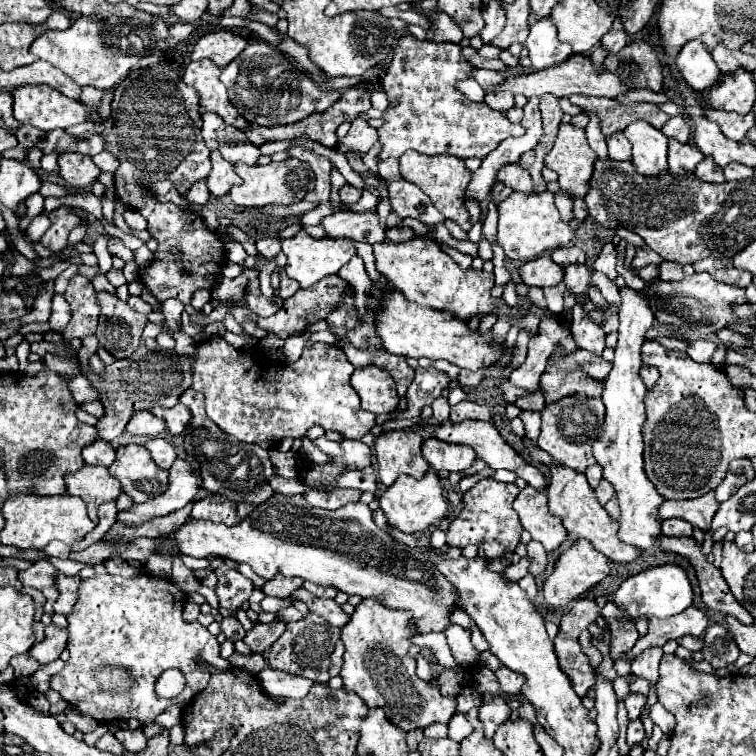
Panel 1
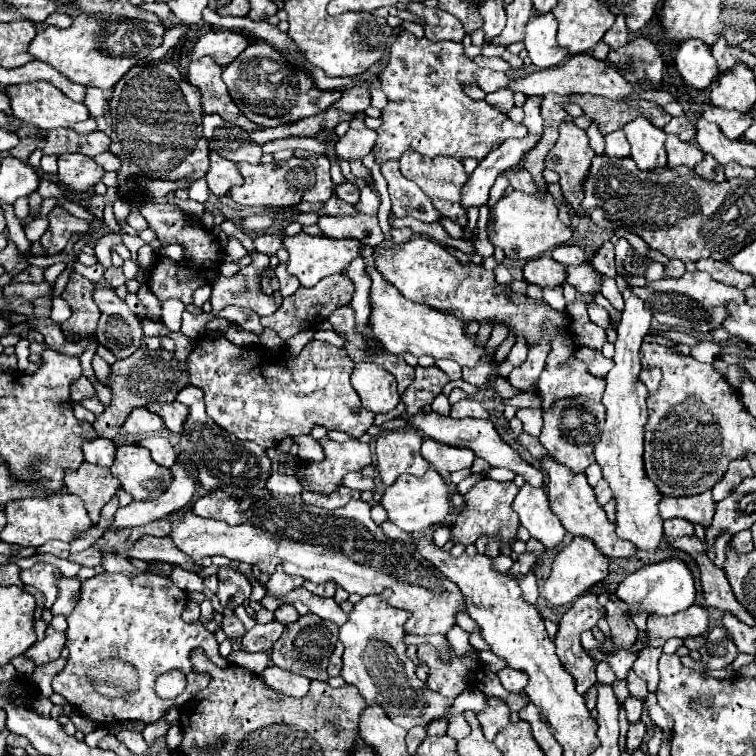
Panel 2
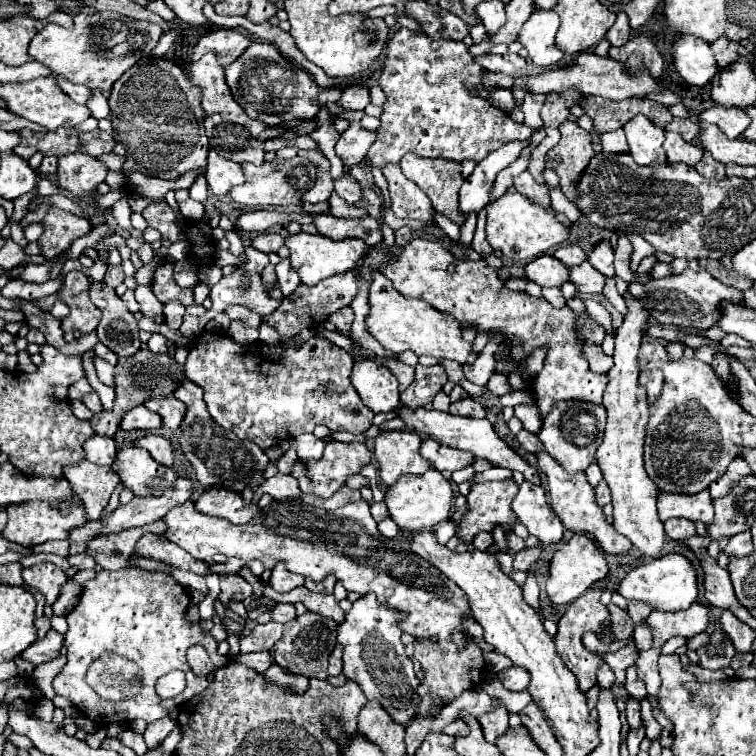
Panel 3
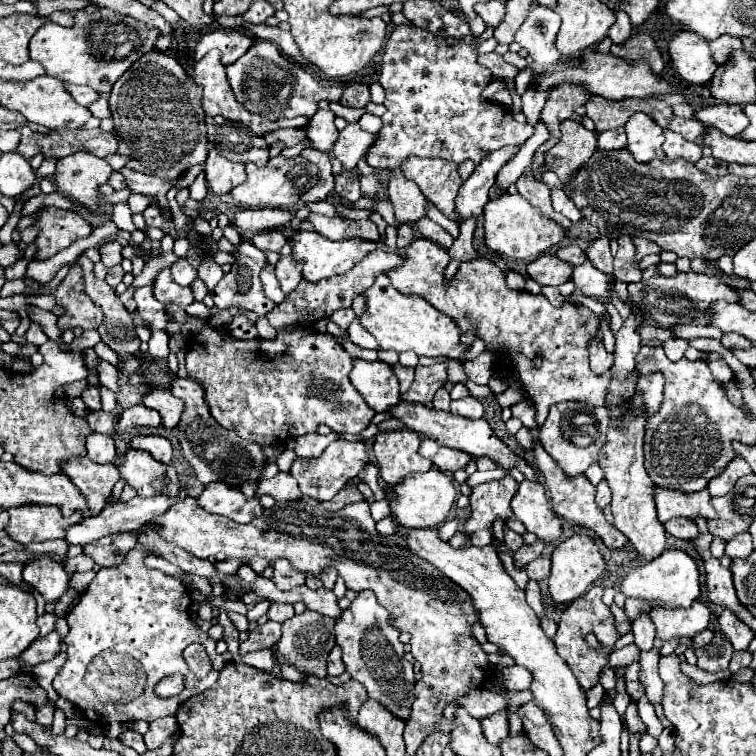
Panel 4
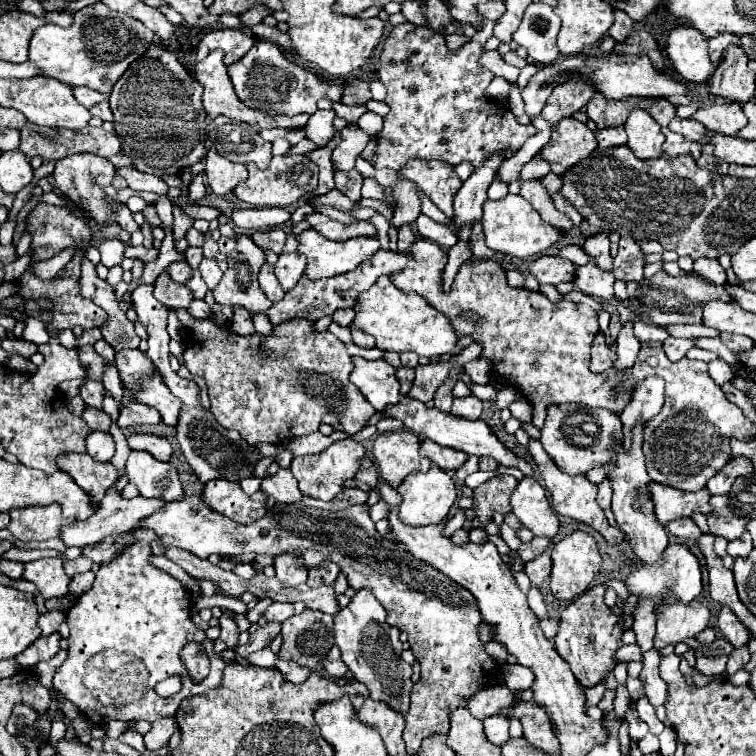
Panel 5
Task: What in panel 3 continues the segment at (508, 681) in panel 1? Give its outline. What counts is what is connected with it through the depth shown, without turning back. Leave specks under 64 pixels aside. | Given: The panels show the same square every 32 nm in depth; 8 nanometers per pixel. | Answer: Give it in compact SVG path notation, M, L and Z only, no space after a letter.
M518 666L502 670L498 674L498 678L506 690L526 690L526 686L530 684L530 674L526 674L526 670L522 670Z

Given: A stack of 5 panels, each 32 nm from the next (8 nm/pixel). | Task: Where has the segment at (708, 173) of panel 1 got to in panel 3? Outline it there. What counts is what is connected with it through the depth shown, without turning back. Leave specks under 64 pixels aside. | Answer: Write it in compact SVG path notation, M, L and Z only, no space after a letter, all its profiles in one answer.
M706 150L704 152L704 156L702 156L702 160L694 166L702 176L706 176L706 178L724 178L726 176L726 164L722 164L722 162L718 162L718 160L714 160L712 158L712 154Z

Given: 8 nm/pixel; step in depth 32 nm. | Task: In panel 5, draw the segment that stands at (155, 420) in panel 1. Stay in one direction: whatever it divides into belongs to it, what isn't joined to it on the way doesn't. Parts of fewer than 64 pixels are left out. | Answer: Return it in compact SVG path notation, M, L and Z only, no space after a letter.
M130 402L130 404L120 408L120 418L118 418L120 428L134 426L134 424L158 424L158 422L160 422L158 410L154 410L146 404Z

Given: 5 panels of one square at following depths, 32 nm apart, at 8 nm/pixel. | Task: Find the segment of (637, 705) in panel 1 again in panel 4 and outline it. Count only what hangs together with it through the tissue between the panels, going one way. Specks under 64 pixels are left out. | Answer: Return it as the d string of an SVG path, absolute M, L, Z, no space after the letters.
M632 700L626 714L624 714L624 720L626 720L626 726L628 726L628 732L632 736L644 736L646 732L642 732L642 720L638 716L638 710L636 710L636 702Z

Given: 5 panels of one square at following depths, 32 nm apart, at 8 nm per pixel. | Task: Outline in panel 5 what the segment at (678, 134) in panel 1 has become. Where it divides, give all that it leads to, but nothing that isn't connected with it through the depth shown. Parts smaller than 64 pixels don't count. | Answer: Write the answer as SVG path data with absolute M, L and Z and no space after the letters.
M674 118L668 126L672 132L680 132L682 136L690 138L690 140L702 140L706 136L706 128L700 126L698 122L692 122L692 120L682 120L682 118Z

